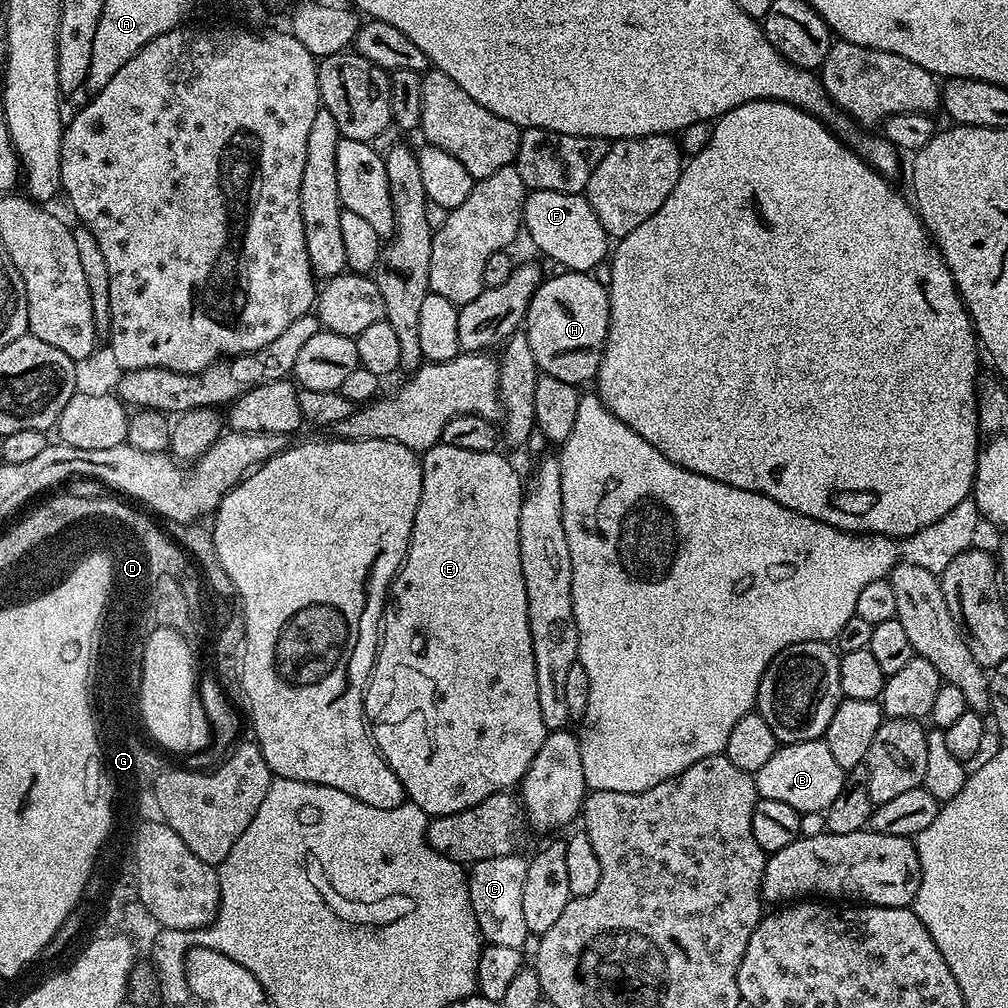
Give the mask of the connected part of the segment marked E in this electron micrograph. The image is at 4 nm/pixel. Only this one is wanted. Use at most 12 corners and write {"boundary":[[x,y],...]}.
{"boundary":[[496,450],[423,453],[364,715],[429,818],[515,789],[538,707]]}

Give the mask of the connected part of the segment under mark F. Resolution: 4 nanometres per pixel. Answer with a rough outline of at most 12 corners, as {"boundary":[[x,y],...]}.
{"boundary":[[532,190],[523,231],[561,269],[591,273],[610,238],[575,192]]}

